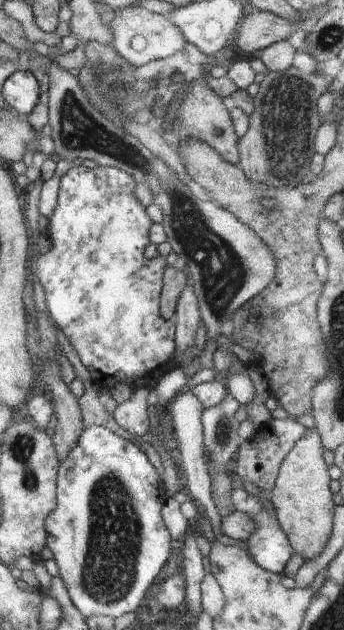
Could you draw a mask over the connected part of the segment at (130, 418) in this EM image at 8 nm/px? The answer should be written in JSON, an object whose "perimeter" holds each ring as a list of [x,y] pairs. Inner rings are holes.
{"perimeter":[[[134,388],[132,398],[116,407],[113,417],[118,426],[137,437],[149,433],[149,388]]]}

